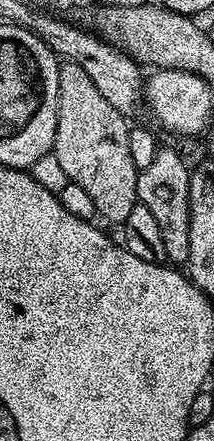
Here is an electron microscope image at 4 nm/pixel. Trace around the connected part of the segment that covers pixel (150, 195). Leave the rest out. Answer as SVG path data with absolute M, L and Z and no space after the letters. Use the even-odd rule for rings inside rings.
M157 147L150 166L137 171L136 198L158 221L167 263L172 266L187 265L190 254L190 164L174 149Z

